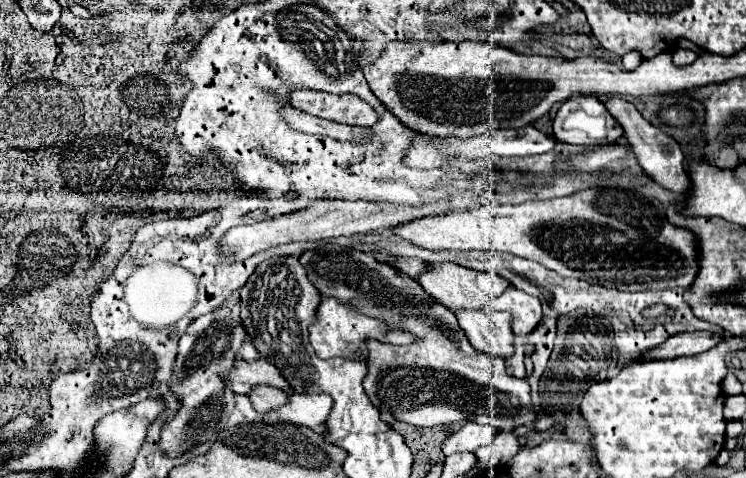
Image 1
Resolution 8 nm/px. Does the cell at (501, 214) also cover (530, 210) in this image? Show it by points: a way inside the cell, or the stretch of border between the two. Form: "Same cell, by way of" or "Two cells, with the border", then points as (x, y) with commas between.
Same cell, by way of (501, 213)

